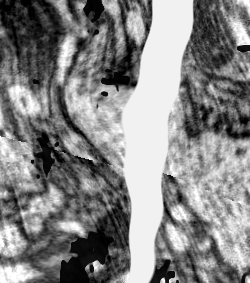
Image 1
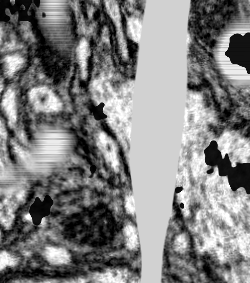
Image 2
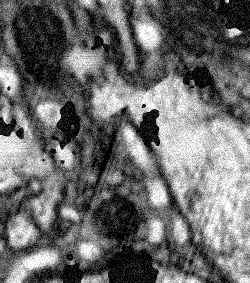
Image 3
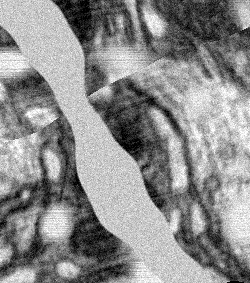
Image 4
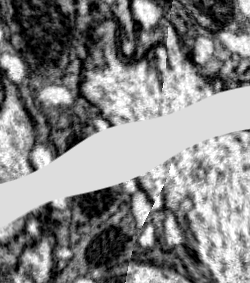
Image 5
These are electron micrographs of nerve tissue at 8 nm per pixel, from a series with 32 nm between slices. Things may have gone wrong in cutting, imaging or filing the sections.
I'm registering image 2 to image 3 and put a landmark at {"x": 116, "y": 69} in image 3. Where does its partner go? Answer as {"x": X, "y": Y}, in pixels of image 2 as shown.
{"x": 111, "y": 58}

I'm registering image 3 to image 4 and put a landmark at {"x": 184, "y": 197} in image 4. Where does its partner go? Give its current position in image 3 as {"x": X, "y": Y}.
{"x": 164, "y": 209}

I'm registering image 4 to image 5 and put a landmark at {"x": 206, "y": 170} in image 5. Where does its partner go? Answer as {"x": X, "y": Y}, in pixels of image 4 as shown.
{"x": 235, "y": 149}

